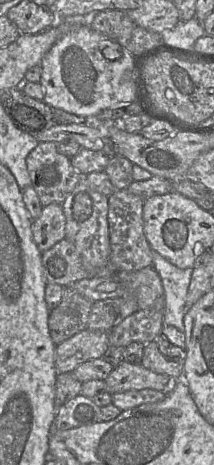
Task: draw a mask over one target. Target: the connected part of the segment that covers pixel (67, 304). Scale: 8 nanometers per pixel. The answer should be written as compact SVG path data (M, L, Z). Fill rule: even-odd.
M64 288L59 305L49 312L49 332L56 345L87 328L92 305L75 290Z

